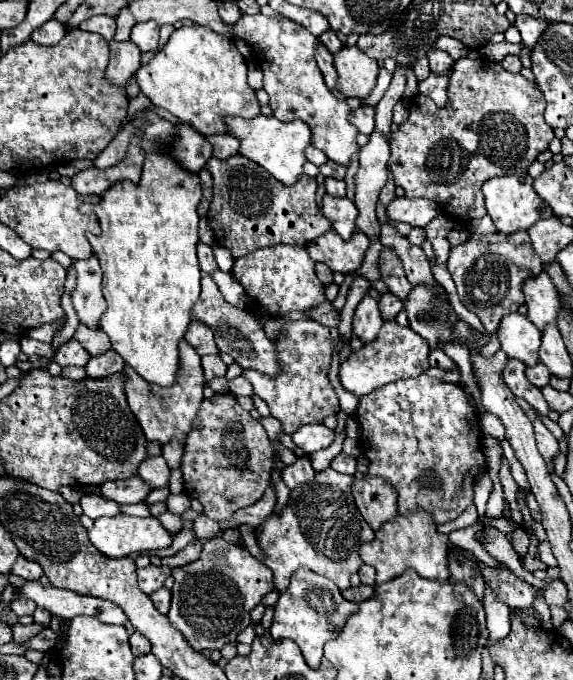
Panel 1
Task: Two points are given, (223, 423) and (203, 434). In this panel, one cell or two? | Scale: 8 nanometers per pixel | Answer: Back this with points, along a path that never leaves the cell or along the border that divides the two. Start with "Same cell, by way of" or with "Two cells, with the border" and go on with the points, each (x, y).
Same cell, by way of (215, 434)

